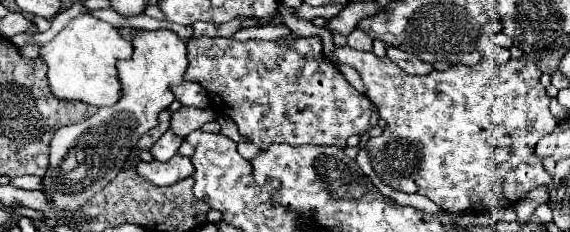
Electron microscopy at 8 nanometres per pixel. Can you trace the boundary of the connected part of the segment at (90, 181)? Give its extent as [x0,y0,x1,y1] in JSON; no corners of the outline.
[44,28,188,212]

